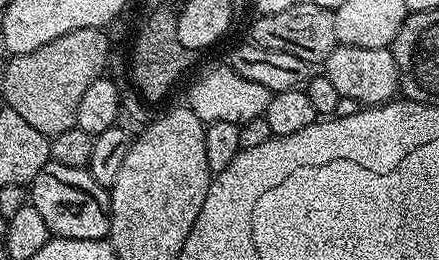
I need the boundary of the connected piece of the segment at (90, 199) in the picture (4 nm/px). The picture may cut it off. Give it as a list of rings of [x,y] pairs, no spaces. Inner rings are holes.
[[[49,162],[36,173],[36,177],[29,183],[28,203],[35,207],[36,212],[44,217],[51,236],[60,239],[106,239],[110,231],[110,193],[105,187],[101,187],[87,168],[73,168]]]

